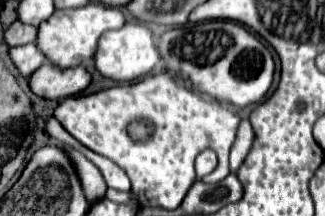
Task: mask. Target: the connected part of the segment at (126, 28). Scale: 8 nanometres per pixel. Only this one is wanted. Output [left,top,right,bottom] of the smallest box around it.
[94,22,162,82]

